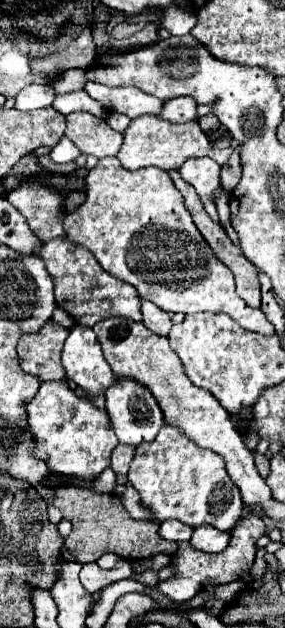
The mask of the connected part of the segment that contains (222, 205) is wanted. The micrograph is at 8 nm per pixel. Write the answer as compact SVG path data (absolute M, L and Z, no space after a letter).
M222 193L220 199L216 201L216 209L218 209L218 215L220 215L220 225L224 227L226 235L232 239L232 243L240 245L240 239L238 239L236 231L230 225L230 205L228 205L228 201L230 201L230 193Z

